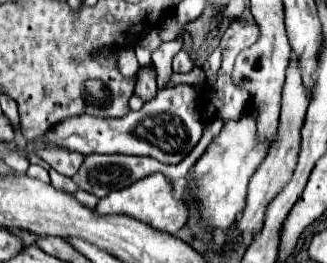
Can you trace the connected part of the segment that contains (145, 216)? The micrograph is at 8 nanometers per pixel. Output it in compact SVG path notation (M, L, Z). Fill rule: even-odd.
M153 173L147 175L141 181L135 181L133 185L129 185L127 189L121 191L111 191L107 197L103 197L97 205L97 213L107 215L107 213L125 213L131 215L159 231L167 231L171 235L175 235L189 219L189 207L183 199L175 197L175 187L169 179L165 179L161 173Z

